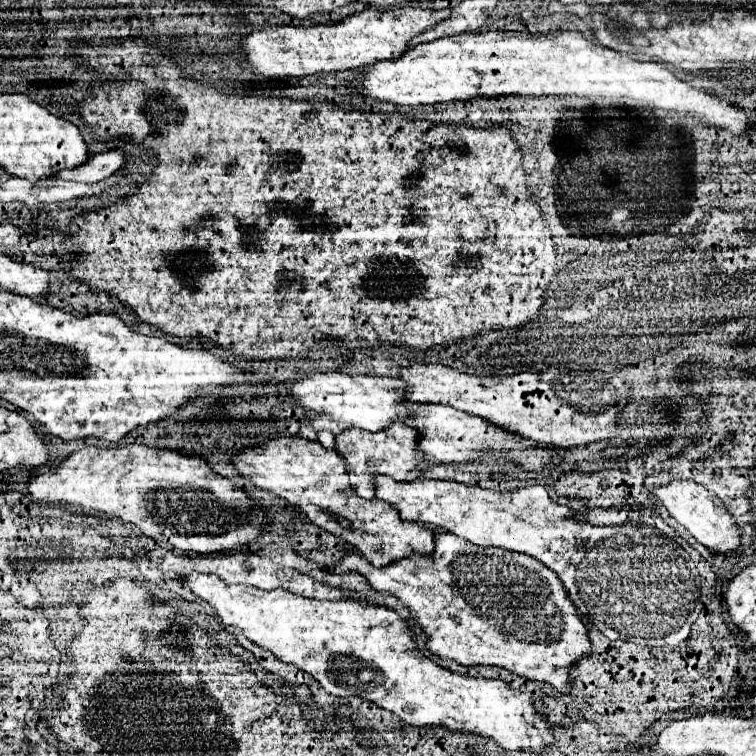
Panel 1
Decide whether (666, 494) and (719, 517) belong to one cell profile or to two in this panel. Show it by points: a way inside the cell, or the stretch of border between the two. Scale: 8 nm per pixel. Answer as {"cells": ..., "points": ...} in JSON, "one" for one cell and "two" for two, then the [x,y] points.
{"cells":"one","points":[[680,496],[692,503],[704,507]]}

